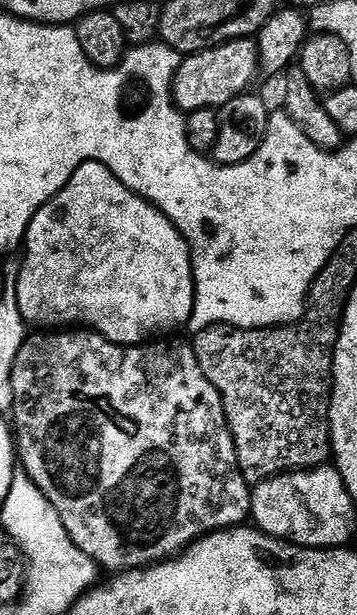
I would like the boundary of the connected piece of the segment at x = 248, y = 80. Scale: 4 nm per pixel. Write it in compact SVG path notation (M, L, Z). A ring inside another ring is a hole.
M255 39L231 40L225 44L219 44L216 48L207 48L201 52L185 55L181 59L176 77L172 83L172 103L179 111L187 114L194 110L203 108L214 108L219 110L223 104L230 102L230 98L245 95L252 84L252 79L257 79L260 70L260 59L256 49Z

